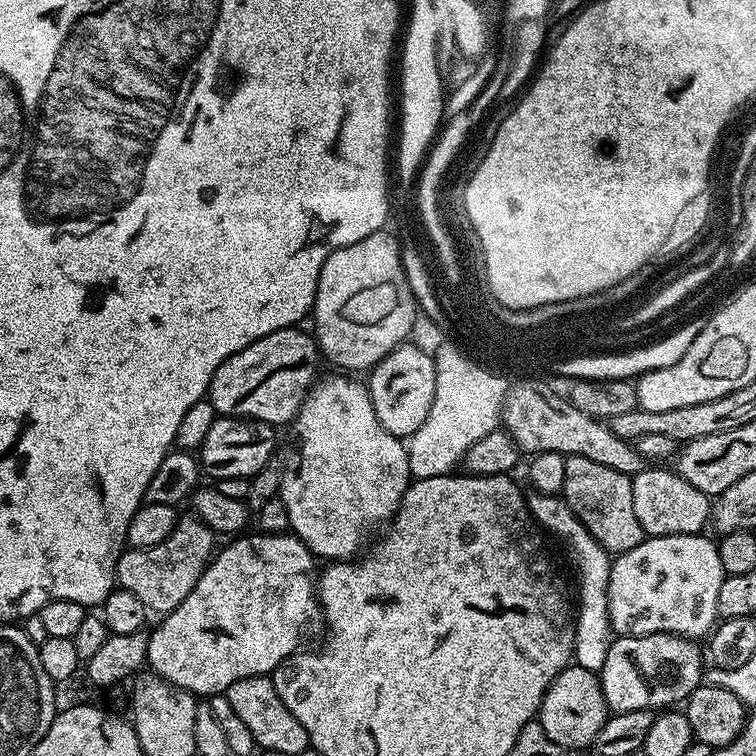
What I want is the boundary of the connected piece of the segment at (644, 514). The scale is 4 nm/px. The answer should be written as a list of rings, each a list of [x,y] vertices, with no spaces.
[[[646,466],[637,476],[632,477],[632,493],[634,494],[634,514],[638,518],[638,526],[642,526],[645,537],[649,536],[694,536],[705,531],[704,523],[710,520],[710,498],[698,490],[698,486],[690,486],[679,471],[668,466]]]

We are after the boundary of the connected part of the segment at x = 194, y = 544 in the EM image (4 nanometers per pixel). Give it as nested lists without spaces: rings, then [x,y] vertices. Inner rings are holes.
[[[181,515],[177,519],[174,534],[170,534],[166,542],[158,542],[158,546],[149,548],[128,548],[120,553],[116,583],[119,587],[130,590],[130,594],[135,594],[148,607],[149,613],[172,612],[182,602],[182,598],[194,590],[198,578],[208,567],[217,547],[215,539],[217,537],[212,529],[207,528],[195,515]]]

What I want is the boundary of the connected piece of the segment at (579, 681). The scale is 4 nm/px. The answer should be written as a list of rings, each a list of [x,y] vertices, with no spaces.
[[[573,662],[558,673],[546,690],[538,719],[549,738],[558,742],[558,746],[565,750],[572,750],[584,748],[587,744],[588,747],[595,745],[598,730],[602,730],[609,715],[610,709],[600,685],[599,675]]]

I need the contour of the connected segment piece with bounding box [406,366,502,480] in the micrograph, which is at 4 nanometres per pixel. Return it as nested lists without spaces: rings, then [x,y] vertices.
[[[481,366],[476,372],[468,372],[468,376],[460,376],[460,370],[442,370],[442,376],[436,376],[434,382],[434,402],[430,406],[430,414],[426,414],[426,422],[414,430],[414,434],[407,437],[406,447],[408,450],[408,461],[413,477],[418,480],[434,478],[435,476],[447,476],[453,471],[452,468],[461,463],[464,458],[464,452],[474,446],[486,434],[497,431],[498,425],[502,420],[502,410],[490,410],[488,404],[484,406],[484,390],[482,382],[489,369]]]

